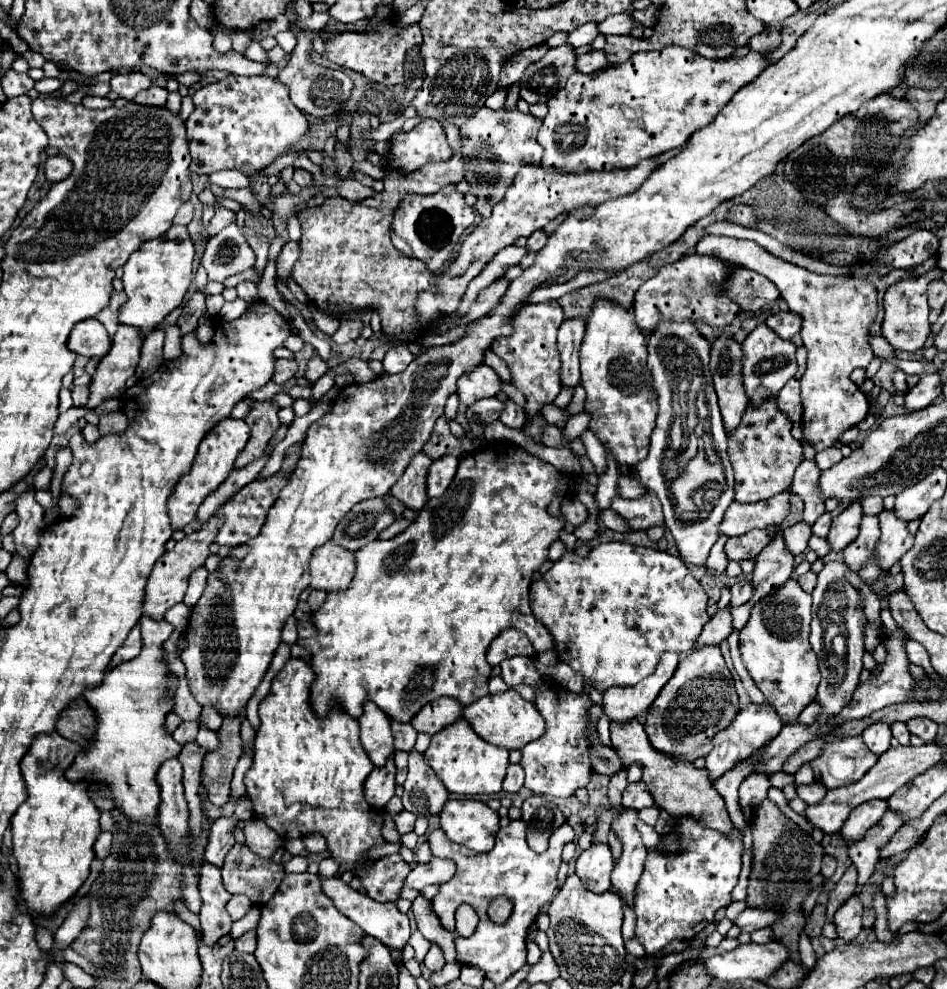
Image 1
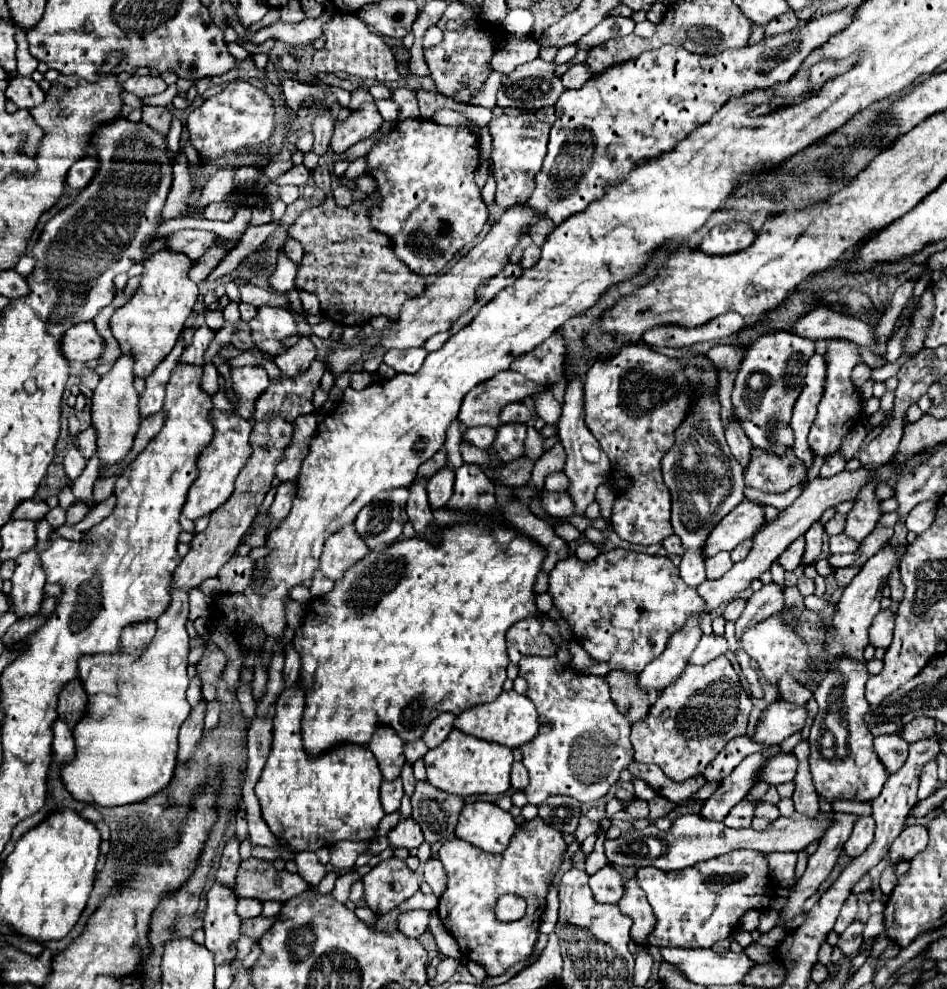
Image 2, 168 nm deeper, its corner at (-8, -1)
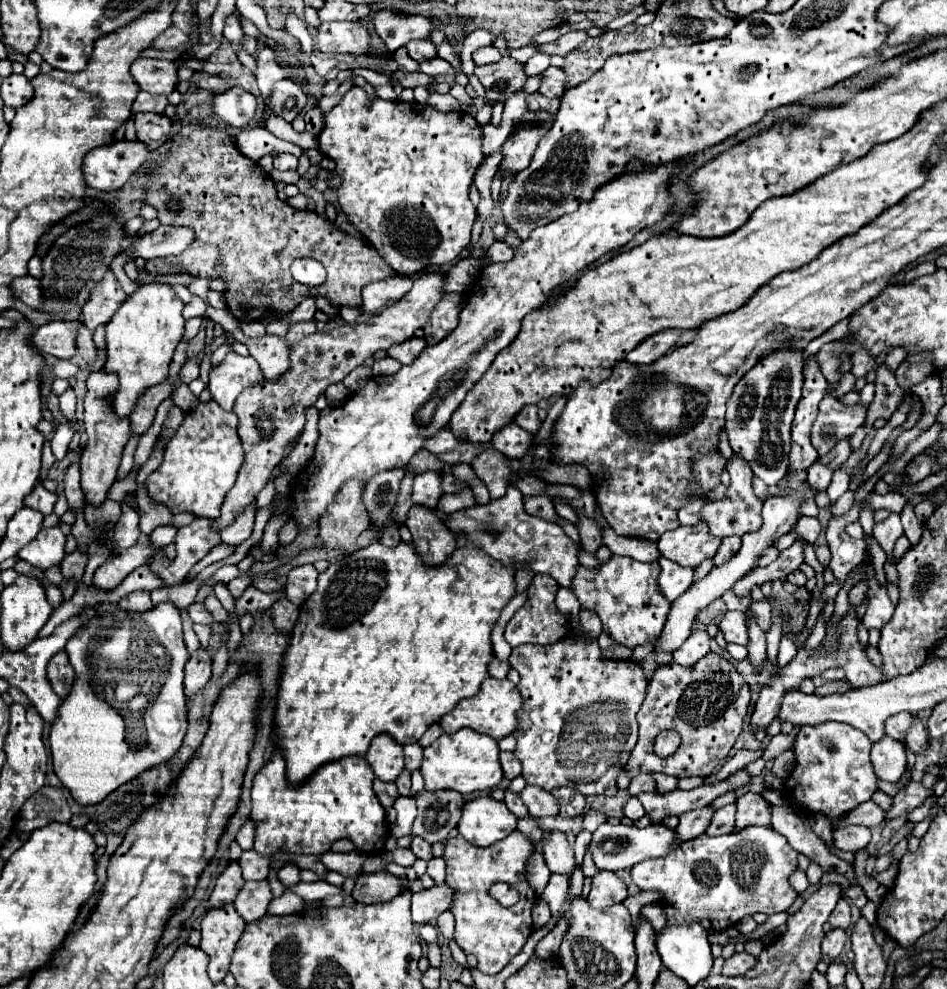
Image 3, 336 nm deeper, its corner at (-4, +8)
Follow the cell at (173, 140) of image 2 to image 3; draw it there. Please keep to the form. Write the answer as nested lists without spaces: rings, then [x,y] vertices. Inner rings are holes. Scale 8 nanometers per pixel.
[[[117,141],[107,147],[93,149],[93,153],[89,153],[83,163],[87,185],[97,191],[121,189],[149,157],[149,153],[151,151],[147,151],[147,147],[139,141]]]

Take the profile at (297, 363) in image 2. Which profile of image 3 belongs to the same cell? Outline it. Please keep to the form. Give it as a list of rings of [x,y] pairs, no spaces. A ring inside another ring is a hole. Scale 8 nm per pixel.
[[[311,319],[311,321],[301,321],[301,323],[295,323],[291,329],[289,329],[289,333],[285,335],[285,339],[289,341],[289,345],[291,343],[295,343],[295,341],[299,341],[299,339],[303,339],[305,335],[311,335],[311,333],[315,333],[317,329],[315,329],[315,319]]]

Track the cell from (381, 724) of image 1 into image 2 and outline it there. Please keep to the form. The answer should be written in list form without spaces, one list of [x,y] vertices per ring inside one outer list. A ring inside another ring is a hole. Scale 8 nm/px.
[[[377,726],[367,746],[375,754],[383,778],[395,780],[405,762],[403,740],[397,736],[397,732],[393,732],[391,726]]]

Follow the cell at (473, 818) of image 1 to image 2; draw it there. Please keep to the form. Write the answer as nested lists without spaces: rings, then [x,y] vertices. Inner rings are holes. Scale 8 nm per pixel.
[[[471,802],[465,804],[459,814],[455,836],[487,854],[501,854],[505,852],[515,830],[517,824],[513,816],[501,810],[497,804]]]

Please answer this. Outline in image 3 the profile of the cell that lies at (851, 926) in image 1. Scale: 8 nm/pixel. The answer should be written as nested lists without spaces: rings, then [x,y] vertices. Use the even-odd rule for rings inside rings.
[[[831,929],[831,931],[823,937],[823,943],[821,943],[821,953],[823,953],[823,957],[835,959],[835,957],[843,951],[845,939],[847,939],[847,935],[845,935],[843,929]]]

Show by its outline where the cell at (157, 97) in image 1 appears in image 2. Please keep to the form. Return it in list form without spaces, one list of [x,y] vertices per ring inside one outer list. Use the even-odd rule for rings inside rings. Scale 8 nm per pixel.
[[[143,106],[143,120],[151,126],[157,128],[157,132],[167,134],[171,126],[173,114],[169,112],[167,106]]]

